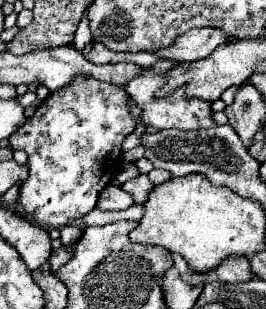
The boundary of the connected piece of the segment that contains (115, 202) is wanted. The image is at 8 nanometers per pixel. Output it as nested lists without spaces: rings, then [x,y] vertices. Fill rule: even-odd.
[[[114,184],[106,186],[106,190],[102,190],[102,198],[98,198],[100,210],[126,210],[130,204],[134,204],[130,194]]]

